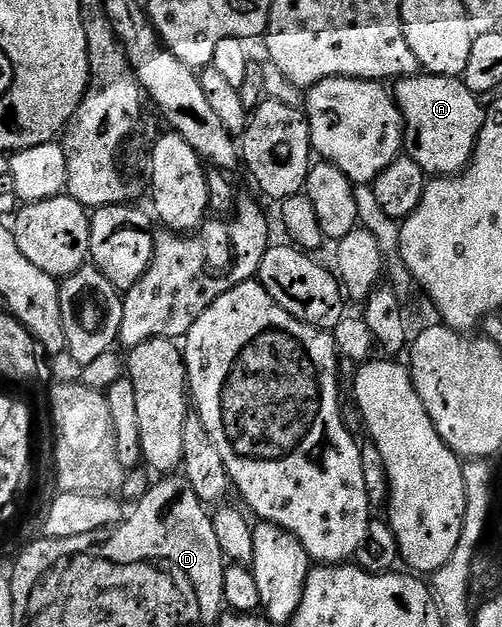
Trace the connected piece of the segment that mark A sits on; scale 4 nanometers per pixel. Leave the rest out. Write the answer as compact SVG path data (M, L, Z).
M420 74L418 76L405 76L402 80L394 81L393 95L399 103L399 109L403 115L403 142L406 155L421 166L428 177L458 176L468 164L471 163L471 155L479 141L479 132L483 128L485 108L480 97L465 86L462 79L457 76L432 76Z

